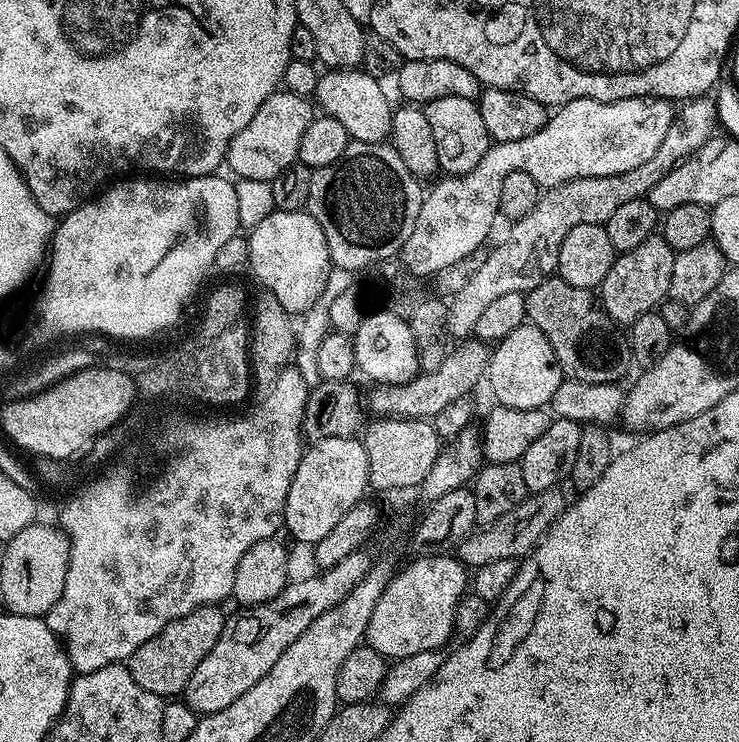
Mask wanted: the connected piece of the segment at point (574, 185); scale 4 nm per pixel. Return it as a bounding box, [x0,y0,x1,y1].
[447,94,718,338]

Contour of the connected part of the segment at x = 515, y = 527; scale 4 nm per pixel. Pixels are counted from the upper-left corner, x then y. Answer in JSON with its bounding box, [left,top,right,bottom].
[454,487,566,570]

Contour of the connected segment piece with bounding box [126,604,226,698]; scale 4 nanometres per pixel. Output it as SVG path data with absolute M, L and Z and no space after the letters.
M204 604L200 608L195 608L190 614L174 618L174 622L162 626L162 630L158 630L158 634L154 634L150 642L142 642L142 646L138 646L138 650L134 650L134 654L126 661L134 682L138 682L142 690L150 690L150 694L158 694L161 698L179 697L190 682L190 674L198 670L198 662L202 662L202 658L206 658L206 654L214 650L214 642L218 642L218 634L222 634L226 619L226 612L222 609L223 607L215 604Z

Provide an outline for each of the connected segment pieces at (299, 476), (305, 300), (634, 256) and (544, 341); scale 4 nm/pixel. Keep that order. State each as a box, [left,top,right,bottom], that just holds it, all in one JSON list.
[[284,436,369,546],[247,211,334,314],[598,234,676,326],[486,322,565,410]]

